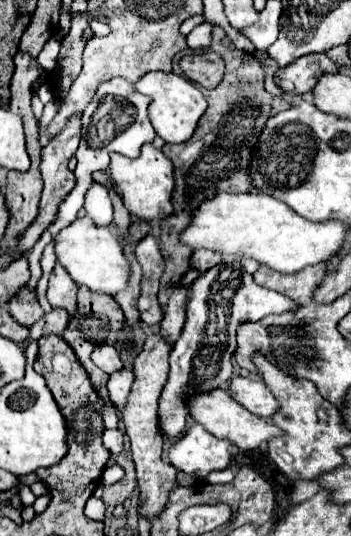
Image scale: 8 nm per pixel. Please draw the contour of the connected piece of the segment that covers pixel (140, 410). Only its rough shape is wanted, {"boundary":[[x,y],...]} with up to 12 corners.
{"boundary":[[148,336],[122,410],[140,514],[164,510],[176,468],[162,462],[156,422],[170,346]]}

